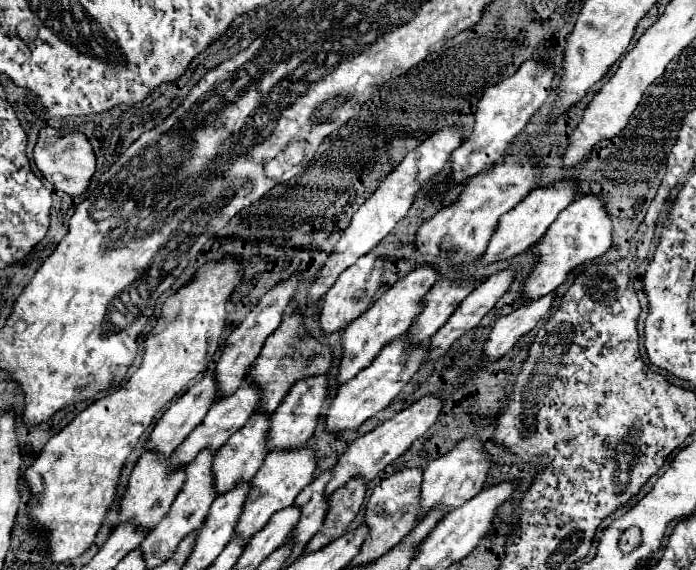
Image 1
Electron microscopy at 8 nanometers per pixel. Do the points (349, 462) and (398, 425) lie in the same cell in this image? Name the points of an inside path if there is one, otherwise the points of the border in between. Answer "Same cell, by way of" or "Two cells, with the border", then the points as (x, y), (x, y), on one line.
Same cell, by way of (376, 449)

